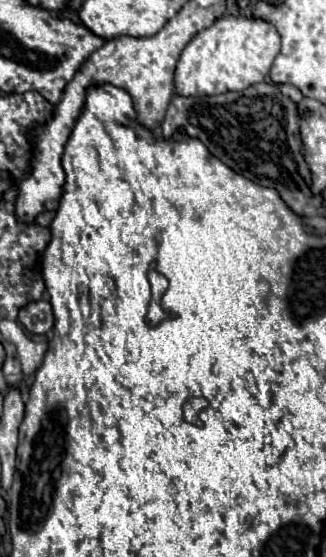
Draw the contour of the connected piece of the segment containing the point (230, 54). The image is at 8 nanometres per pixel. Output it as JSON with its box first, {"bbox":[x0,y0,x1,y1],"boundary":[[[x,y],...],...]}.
{"bbox":[176,16,280,96],"boundary":[[[224,16],[212,26],[196,32],[182,50],[176,66],[176,94],[210,96],[228,90],[244,90],[256,82],[264,82],[270,66],[280,52],[280,36],[268,20],[254,16]]]}

